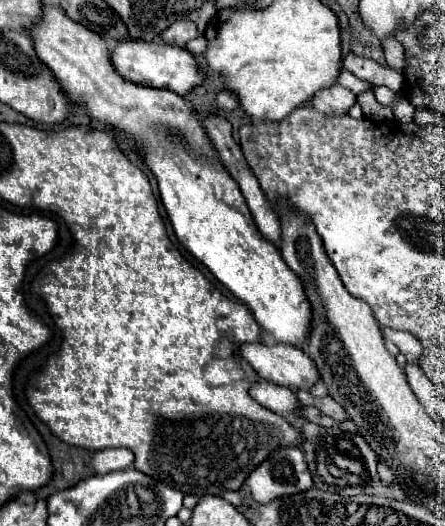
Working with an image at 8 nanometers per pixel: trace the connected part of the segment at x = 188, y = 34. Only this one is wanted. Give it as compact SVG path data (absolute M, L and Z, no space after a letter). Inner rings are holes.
M179 20L179 22L175 22L171 28L167 28L165 32L163 32L163 40L167 42L167 44L173 44L173 46L185 46L189 40L193 40L193 38L197 38L197 36L201 36L201 32L197 30L197 26L193 24L193 22L189 22L189 20Z

